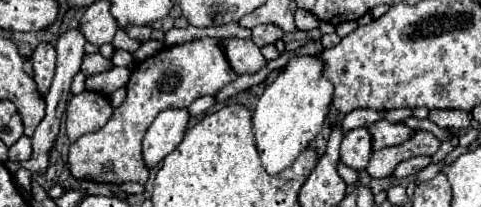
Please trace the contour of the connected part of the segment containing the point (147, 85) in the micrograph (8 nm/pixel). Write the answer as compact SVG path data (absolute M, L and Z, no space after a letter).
M203 37L191 43L163 47L153 57L141 61L127 83L127 99L115 109L113 117L97 133L79 137L69 149L71 173L77 179L89 177L99 183L123 183L135 181L145 183L149 169L141 159L141 139L153 119L165 109L185 109L197 97L215 97L227 83L235 81L237 75L229 61L221 57L219 39Z

